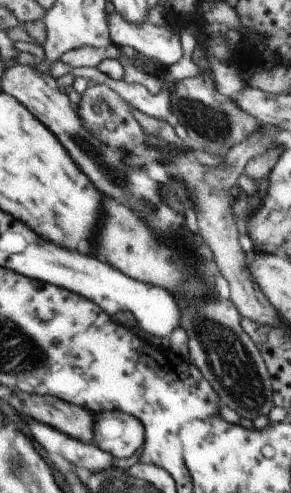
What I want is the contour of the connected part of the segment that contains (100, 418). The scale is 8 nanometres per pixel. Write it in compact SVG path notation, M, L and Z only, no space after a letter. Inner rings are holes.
M125 412L94 413L93 444L117 458L129 458L146 444L146 427Z

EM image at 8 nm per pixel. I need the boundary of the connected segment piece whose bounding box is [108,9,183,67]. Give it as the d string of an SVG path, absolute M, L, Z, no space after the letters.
M116 9L109 12L110 34L117 47L129 46L163 66L177 64L183 58L179 32L169 26L155 26L149 20L131 24Z

